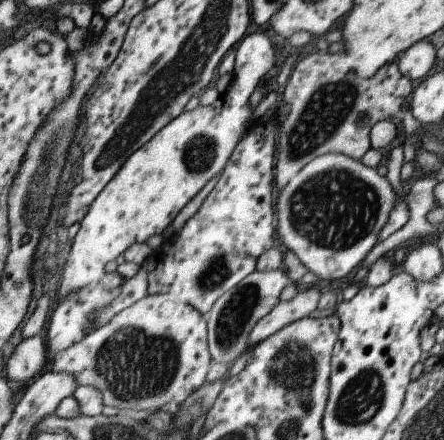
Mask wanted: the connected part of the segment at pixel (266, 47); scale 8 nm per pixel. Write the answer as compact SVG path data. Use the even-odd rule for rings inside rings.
M267 30L244 37L235 50L234 81L221 97L211 105L198 105L183 112L123 164L92 203L73 238L56 299L67 297L73 289L82 286L83 279L94 283L105 273L109 261L124 255L132 245L145 243L151 235L163 233L193 195L211 177L219 175L233 147L251 123L251 109L247 105L249 94L277 69L276 54Z

